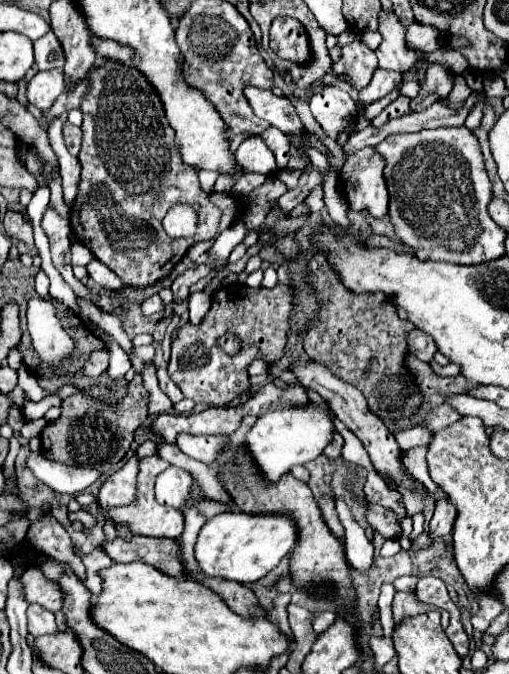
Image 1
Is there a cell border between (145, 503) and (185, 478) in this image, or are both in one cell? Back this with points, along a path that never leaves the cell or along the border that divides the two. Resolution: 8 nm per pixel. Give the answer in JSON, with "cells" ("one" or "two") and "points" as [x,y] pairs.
{"cells":"two","points":[[170,464],[156,478],[154,490],[159,503],[181,510]]}

